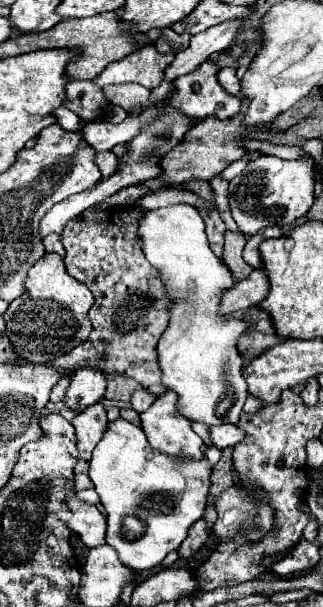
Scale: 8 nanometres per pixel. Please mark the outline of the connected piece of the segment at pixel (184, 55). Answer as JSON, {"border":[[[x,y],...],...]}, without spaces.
{"border":[[[235,19],[229,23],[219,23],[217,27],[211,27],[203,33],[193,35],[189,47],[179,51],[175,61],[169,65],[169,69],[165,69],[167,81],[173,81],[177,75],[185,75],[185,73],[193,71],[203,61],[207,61],[213,53],[227,49],[233,43],[241,23],[243,23],[243,19]]]}

